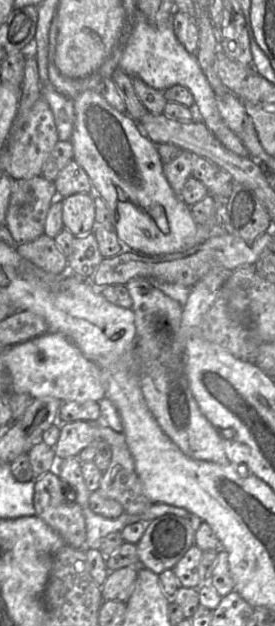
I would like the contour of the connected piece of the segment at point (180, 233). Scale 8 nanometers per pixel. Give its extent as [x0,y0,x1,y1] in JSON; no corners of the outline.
[70,90,197,256]

